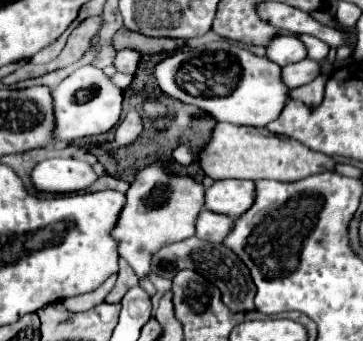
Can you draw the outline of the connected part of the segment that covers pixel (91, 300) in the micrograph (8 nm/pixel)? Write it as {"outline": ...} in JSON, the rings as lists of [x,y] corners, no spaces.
{"outline":[[[117,274],[111,275],[98,289],[84,295],[64,299],[63,304],[70,312],[88,311],[92,307],[104,302],[104,299],[114,287],[116,280]]]}

